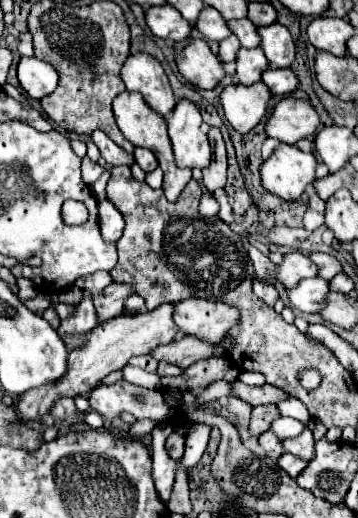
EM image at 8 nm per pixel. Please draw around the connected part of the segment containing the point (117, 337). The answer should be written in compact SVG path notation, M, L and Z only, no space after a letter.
M164 303L160 307L156 307L154 311L140 311L140 313L128 313L126 315L118 315L110 321L98 323L90 335L88 341L82 347L76 347L74 351L68 353L68 371L64 373L64 377L60 377L58 381L50 381L42 387L36 387L28 393L24 393L18 401L16 413L20 417L20 421L24 419L40 419L42 415L46 415L50 411L50 407L54 405L56 399L60 397L76 397L76 395L88 395L108 373L122 369L130 357L136 355L146 355L152 349L156 349L158 345L168 345L172 341L176 341L178 337L182 337L180 329L174 325L172 321L172 313L174 313L174 303Z

